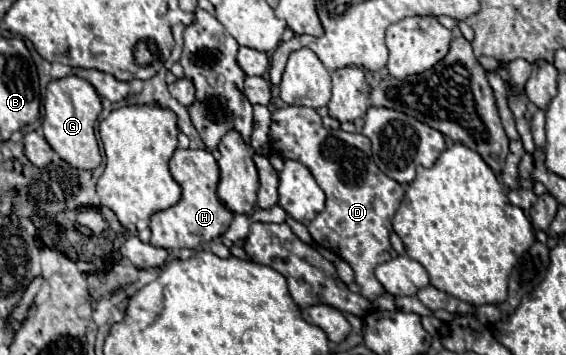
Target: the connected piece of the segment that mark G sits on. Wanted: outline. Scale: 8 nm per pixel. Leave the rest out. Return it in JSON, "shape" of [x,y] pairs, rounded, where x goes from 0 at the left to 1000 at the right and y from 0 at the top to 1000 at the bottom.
{"shape":[[[113,217],[88,228],[81,245],[81,279],[78,279],[78,335],[74,335],[74,363],[78,363],[78,392],[85,408],[134,476],[170,476],[177,465],[177,425],[173,425],[173,397],[166,380],[166,346],[180,313],[177,273],[170,268],[170,251],[134,217]]]}

